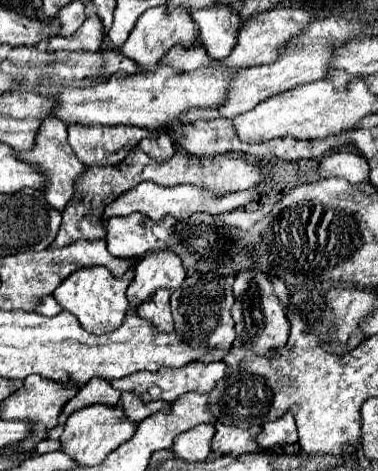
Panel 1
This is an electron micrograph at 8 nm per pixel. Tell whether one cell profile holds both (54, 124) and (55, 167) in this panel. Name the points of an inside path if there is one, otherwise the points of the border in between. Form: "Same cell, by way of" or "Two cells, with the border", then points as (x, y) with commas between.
Same cell, by way of (62, 144)

